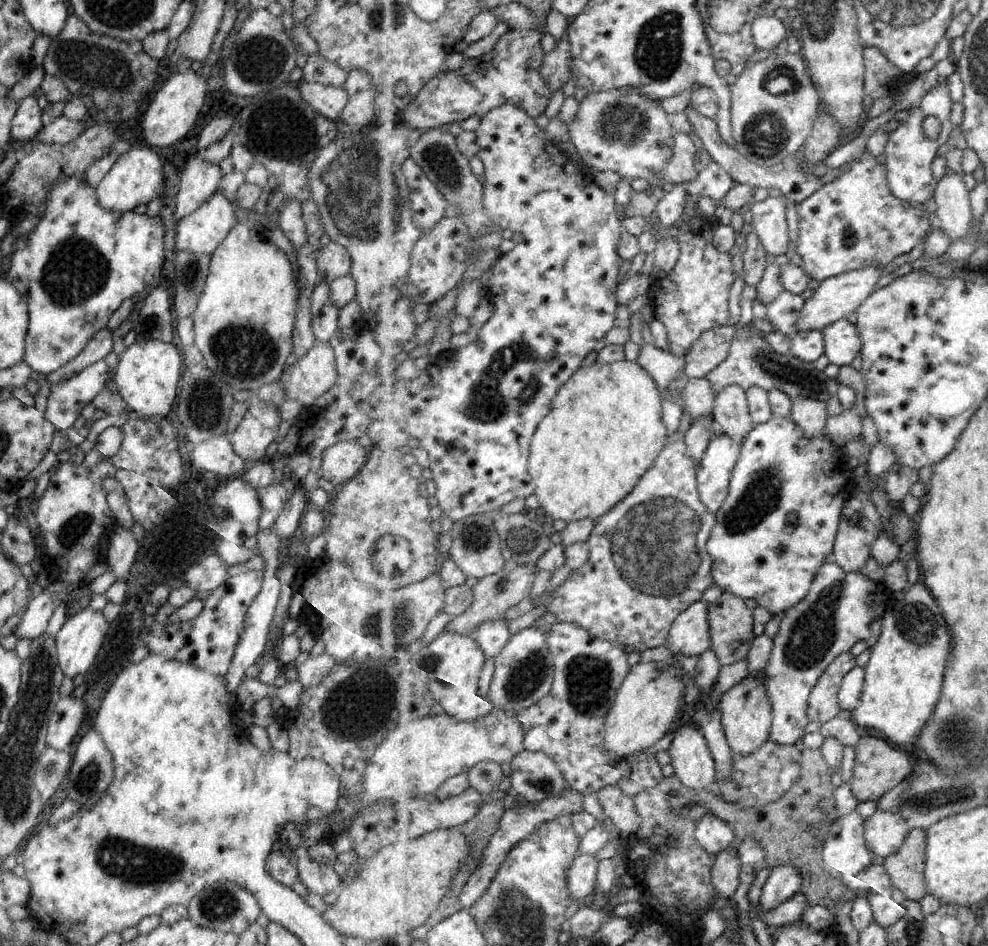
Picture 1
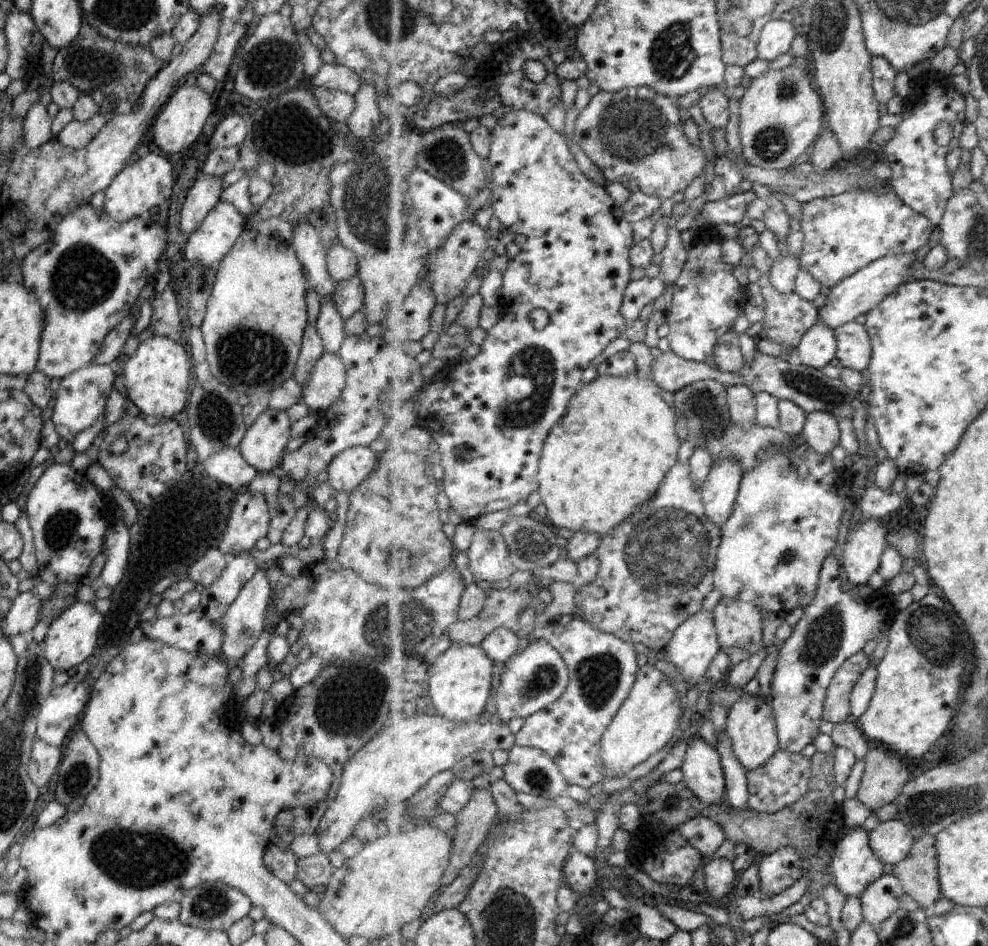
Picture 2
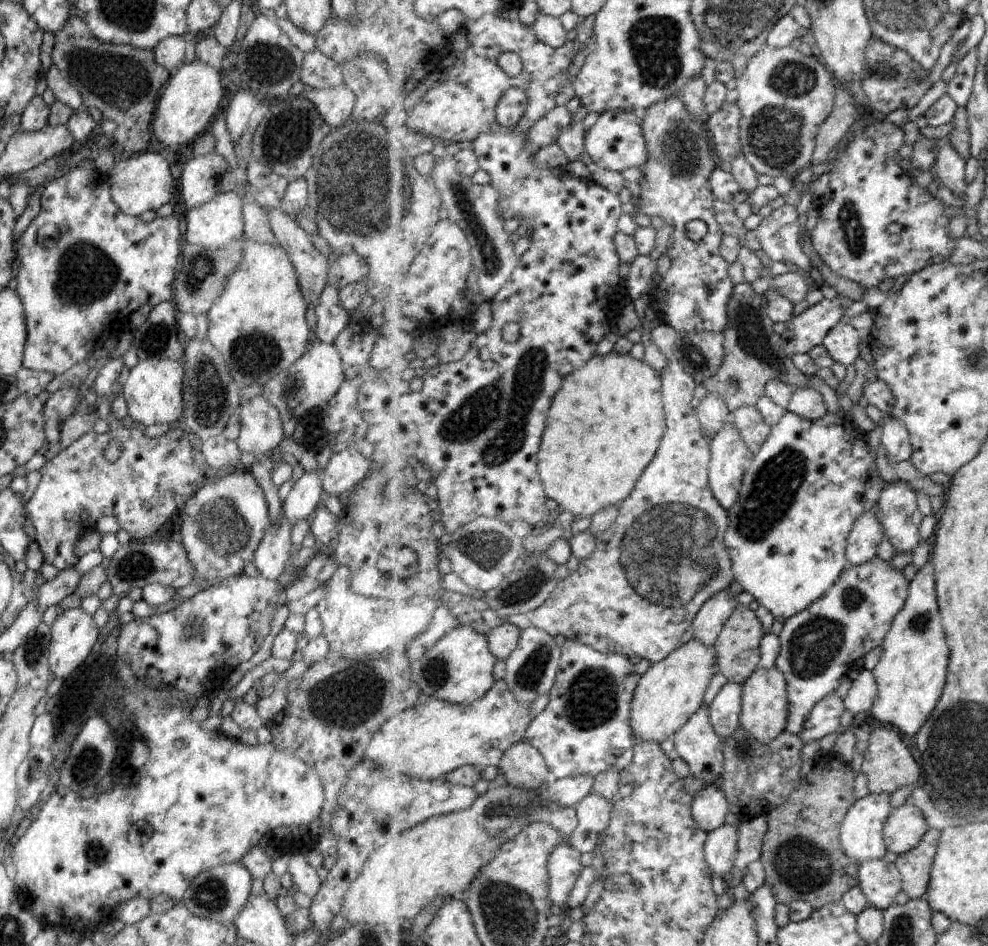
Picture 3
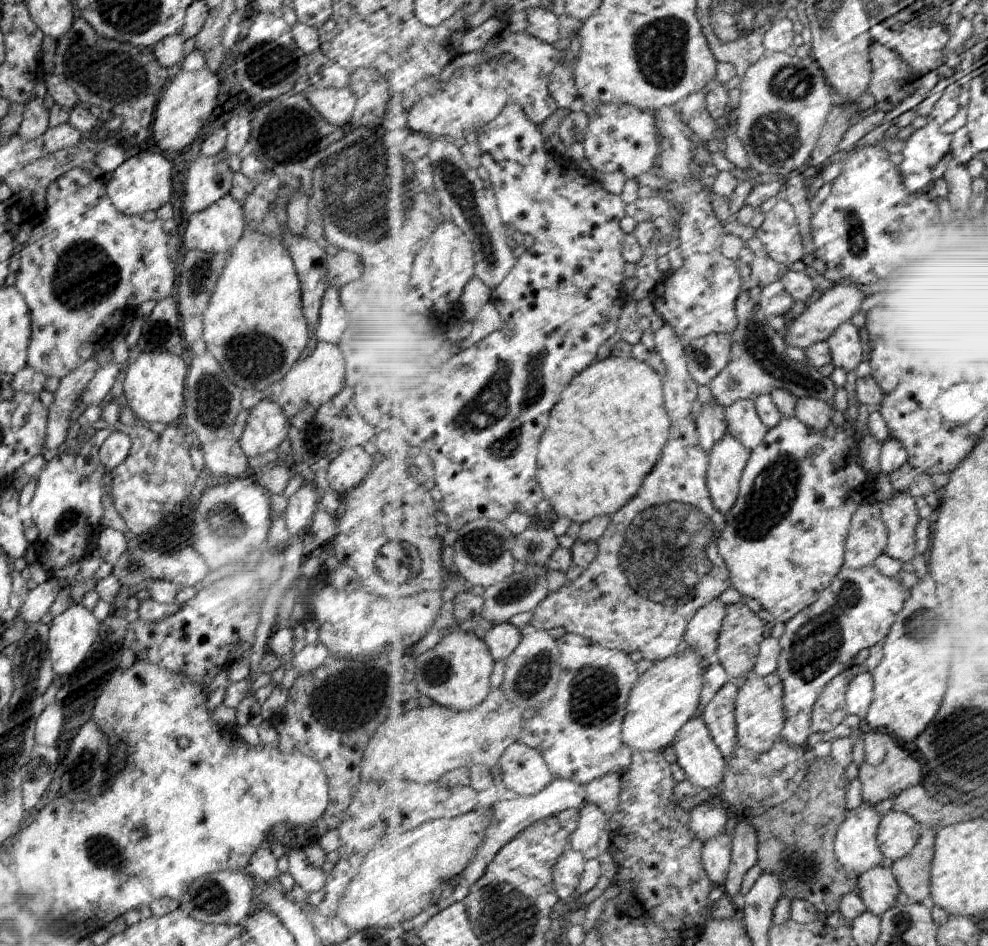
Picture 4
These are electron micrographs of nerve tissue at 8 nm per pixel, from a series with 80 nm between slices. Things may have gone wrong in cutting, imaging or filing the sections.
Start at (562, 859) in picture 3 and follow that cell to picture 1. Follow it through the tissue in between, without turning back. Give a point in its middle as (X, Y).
(583, 875)

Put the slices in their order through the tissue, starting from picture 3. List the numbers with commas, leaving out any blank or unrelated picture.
3, 4, 1, 2

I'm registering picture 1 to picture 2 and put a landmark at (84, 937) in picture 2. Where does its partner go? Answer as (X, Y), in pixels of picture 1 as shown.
(93, 942)

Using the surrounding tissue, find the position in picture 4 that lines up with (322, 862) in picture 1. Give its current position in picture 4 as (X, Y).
(313, 857)

